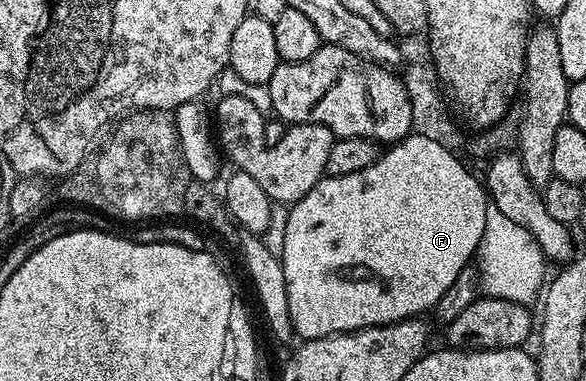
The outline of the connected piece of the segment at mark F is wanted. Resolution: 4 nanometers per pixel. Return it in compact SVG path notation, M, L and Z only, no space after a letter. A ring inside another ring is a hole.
M410 133L407 137L402 138L400 142L390 145L388 149L382 153L381 159L371 168L363 168L363 172L351 172L351 176L335 176L323 177L315 184L315 188L311 188L311 192L307 192L307 196L303 196L303 200L292 203L288 207L289 215L285 218L285 239L281 242L281 250L279 249L279 257L281 259L281 267L283 268L283 276L287 280L287 304L289 305L289 322L293 325L296 337L301 340L311 338L326 338L332 334L351 334L354 330L364 330L367 326L386 326L392 322L402 322L404 318L415 318L424 315L424 310L432 311L436 307L437 301L443 296L443 292L447 292L447 288L451 288L451 284L455 284L455 276L459 276L459 272L463 272L463 268L470 265L474 261L479 244L483 240L483 224L487 224L487 208L491 205L490 199L487 197L487 191L483 185L482 179L477 178L456 158L457 154L452 150L448 150L443 145L436 143L434 140L427 139L426 136Z

